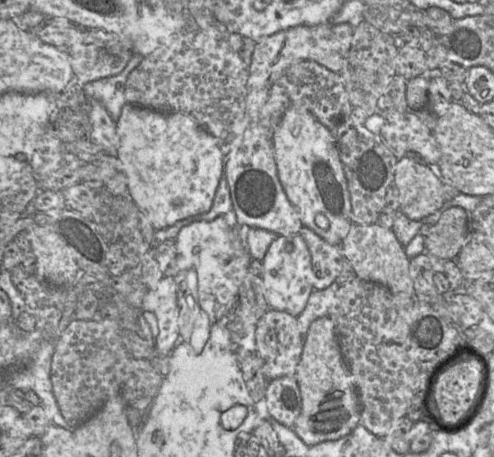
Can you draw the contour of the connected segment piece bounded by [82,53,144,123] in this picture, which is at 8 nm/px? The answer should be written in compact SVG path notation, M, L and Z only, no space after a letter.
M134 53L127 66L119 74L82 85L88 100L100 102L116 123L123 107L128 104L125 97L126 80L143 58L141 55Z

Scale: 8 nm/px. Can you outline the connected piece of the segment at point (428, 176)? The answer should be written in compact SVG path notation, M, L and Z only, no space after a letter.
M404 156L398 160L393 183L399 192L399 211L411 220L422 220L445 204L441 179L429 166L418 163L409 157Z

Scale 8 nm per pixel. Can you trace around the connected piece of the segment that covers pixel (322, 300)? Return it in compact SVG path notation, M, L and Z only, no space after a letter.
M333 282L323 290L313 290L310 294L304 310L297 317L300 333L305 341L311 323L319 317L329 316L329 309L332 305L339 284Z

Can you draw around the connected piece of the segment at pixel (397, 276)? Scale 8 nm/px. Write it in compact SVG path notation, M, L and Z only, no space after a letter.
M352 224L342 241L343 256L348 260L357 277L387 287L399 296L415 297L413 279L410 274L410 259L393 230L380 224Z

